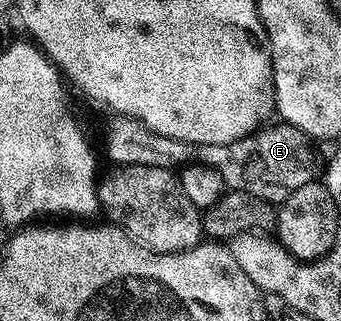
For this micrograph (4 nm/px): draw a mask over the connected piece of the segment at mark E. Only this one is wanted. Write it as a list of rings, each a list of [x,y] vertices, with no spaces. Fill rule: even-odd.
[[[118,115],[110,123],[110,143],[115,149],[113,162],[118,165],[140,163],[145,167],[176,169],[194,160],[203,166],[216,168],[229,190],[247,191],[252,193],[252,197],[281,205],[289,195],[296,193],[296,189],[300,189],[300,185],[308,185],[319,178],[318,155],[314,152],[315,144],[310,136],[290,123],[278,121],[275,124],[275,127],[263,126],[231,143],[195,145],[164,137],[140,121],[129,119],[127,115]]]

